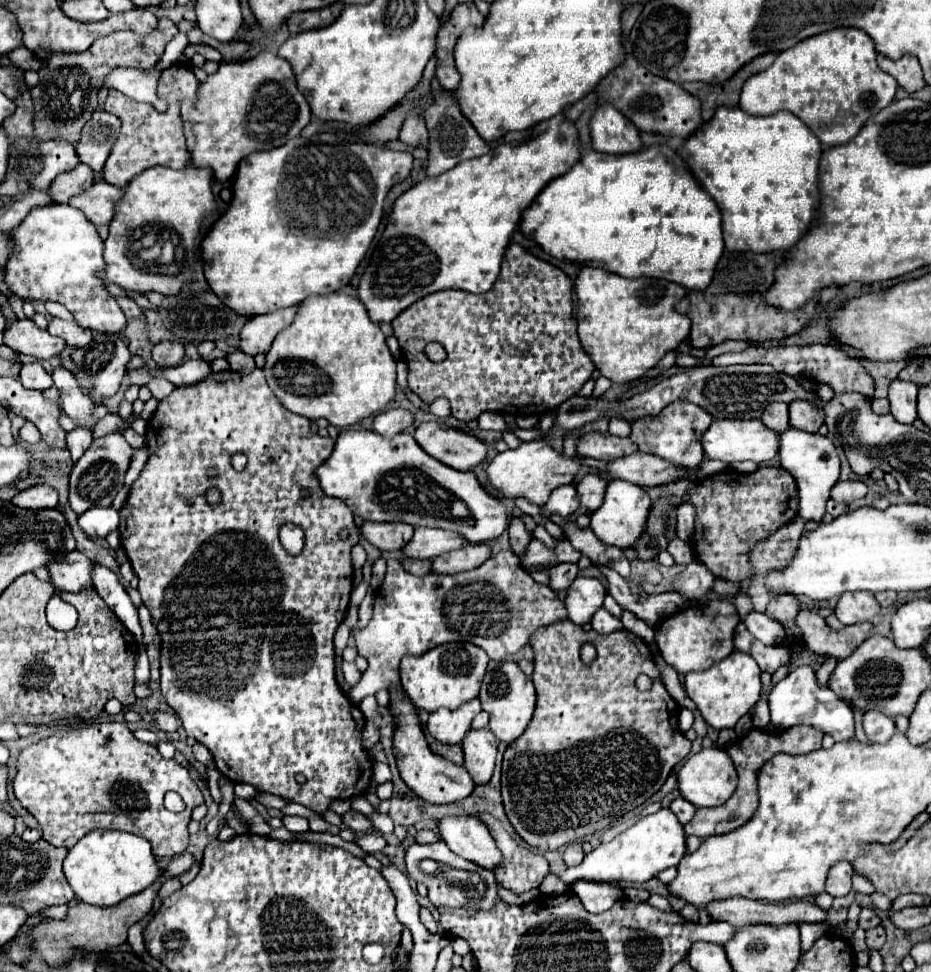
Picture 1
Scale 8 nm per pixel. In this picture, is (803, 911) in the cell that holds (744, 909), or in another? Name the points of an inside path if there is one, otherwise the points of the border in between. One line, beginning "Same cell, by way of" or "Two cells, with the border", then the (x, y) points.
Same cell, by way of (773, 911)

